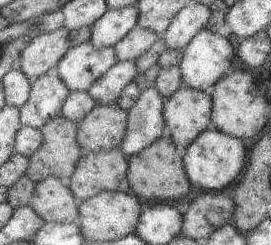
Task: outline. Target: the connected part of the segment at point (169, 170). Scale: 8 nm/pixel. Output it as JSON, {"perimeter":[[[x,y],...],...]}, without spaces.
{"perimeter":[[[162,134],[142,151],[127,158],[126,181],[139,201],[179,201],[190,193],[190,181],[181,163],[182,150],[177,148],[168,135]]]}

